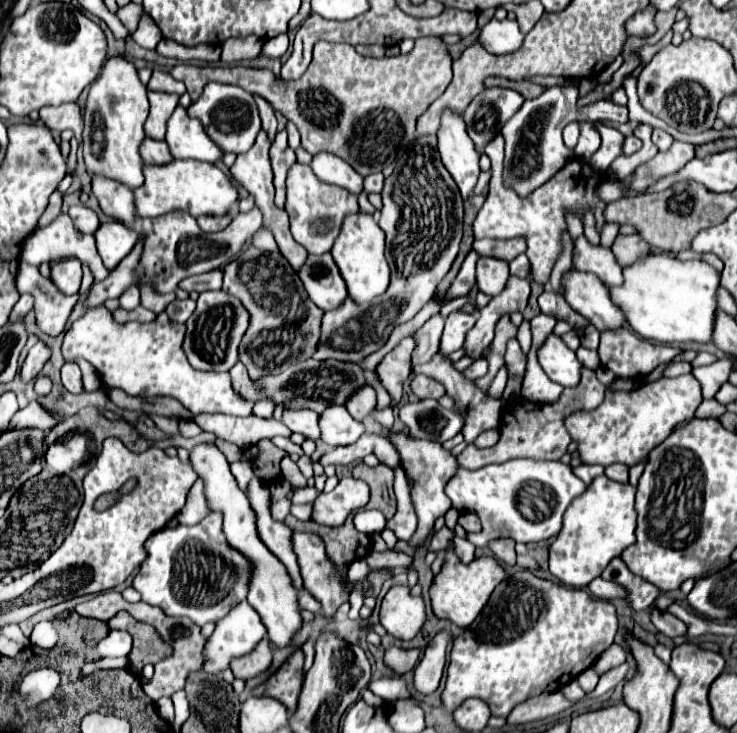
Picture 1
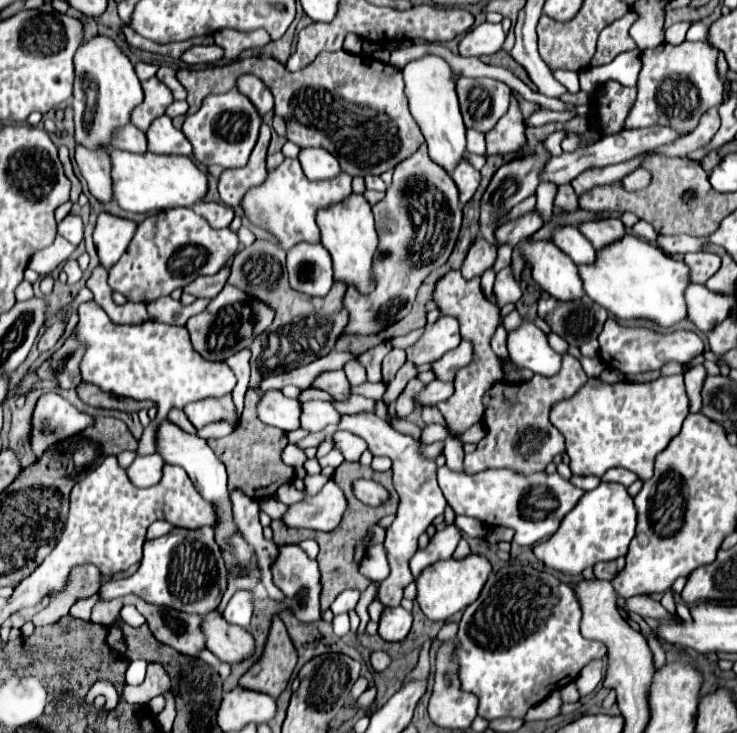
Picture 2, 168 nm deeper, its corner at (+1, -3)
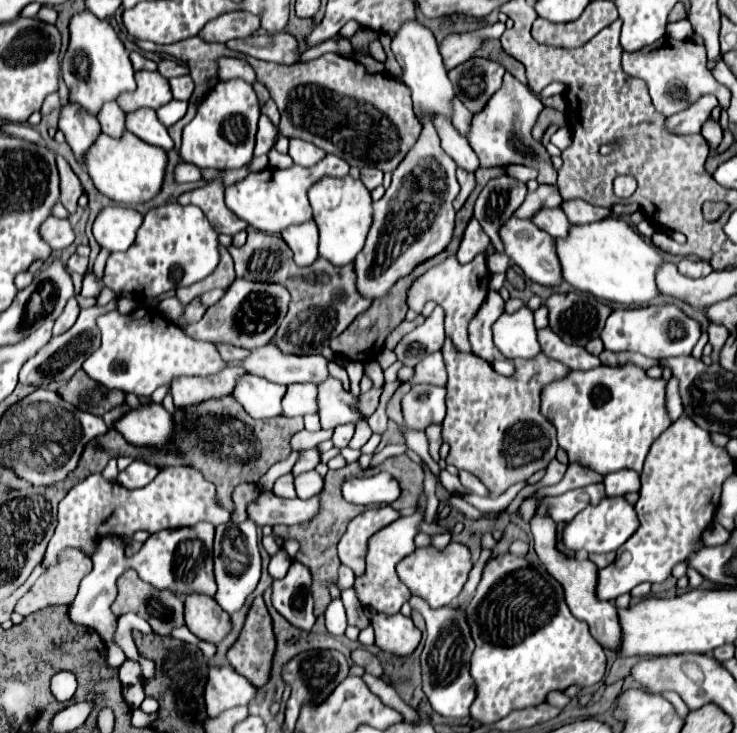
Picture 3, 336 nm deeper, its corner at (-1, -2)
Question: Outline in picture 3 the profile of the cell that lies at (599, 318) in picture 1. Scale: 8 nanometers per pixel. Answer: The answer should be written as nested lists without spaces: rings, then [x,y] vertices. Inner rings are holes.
[[[512,216],[512,220],[508,220],[508,224],[504,224],[502,228],[502,240],[504,240],[506,254],[514,260],[514,264],[522,268],[526,278],[548,288],[556,288],[562,284],[564,278],[562,278],[562,266],[556,254],[556,242],[552,236],[548,236],[548,232],[542,232],[530,220],[516,220]]]

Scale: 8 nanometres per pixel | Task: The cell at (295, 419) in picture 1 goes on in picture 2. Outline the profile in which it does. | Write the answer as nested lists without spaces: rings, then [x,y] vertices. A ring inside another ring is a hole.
[[[278,389],[264,391],[258,401],[258,419],[270,427],[294,431],[300,427],[300,401],[282,395]]]

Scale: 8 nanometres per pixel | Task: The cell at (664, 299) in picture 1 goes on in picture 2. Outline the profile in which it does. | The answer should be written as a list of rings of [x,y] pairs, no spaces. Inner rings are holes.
[[[630,231],[626,237],[598,249],[598,257],[594,259],[594,265],[578,265],[578,275],[582,277],[582,285],[586,289],[586,295],[592,297],[598,305],[608,309],[618,319],[652,319],[662,329],[672,329],[682,319],[686,319],[686,303],[684,303],[684,289],[690,283],[690,269],[684,261],[676,261],[668,257],[660,247],[634,237]]]

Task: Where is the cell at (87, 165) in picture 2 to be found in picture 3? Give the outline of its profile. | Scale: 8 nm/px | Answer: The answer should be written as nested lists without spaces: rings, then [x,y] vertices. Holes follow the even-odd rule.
[[[68,104],[60,110],[58,128],[64,132],[66,142],[70,144],[76,160],[84,166],[90,146],[96,142],[96,138],[102,132],[98,118],[88,116],[82,108],[76,108],[74,104]]]

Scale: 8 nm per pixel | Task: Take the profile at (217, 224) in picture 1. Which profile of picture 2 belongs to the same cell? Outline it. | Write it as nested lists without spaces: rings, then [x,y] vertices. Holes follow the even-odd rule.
[[[200,201],[198,205],[192,205],[192,209],[194,213],[202,215],[214,229],[228,227],[234,219],[234,211],[224,203],[216,203],[216,201]]]

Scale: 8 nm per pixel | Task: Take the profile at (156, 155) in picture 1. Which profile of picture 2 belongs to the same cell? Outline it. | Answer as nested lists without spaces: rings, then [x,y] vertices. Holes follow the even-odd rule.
[[[130,123],[118,129],[118,133],[114,133],[114,147],[126,149],[132,153],[146,153],[146,137],[138,127]]]

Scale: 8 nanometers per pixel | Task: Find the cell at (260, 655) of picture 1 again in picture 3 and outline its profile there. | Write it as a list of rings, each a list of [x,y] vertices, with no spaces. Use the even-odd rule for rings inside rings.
[[[186,596],[184,616],[190,632],[212,644],[222,642],[232,630],[230,616],[210,596]]]

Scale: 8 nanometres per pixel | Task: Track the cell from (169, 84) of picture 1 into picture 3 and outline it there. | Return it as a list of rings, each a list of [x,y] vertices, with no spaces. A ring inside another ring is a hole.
[[[180,76],[180,78],[170,78],[168,80],[172,86],[172,94],[176,100],[190,100],[192,92],[194,92],[194,84],[190,76]]]

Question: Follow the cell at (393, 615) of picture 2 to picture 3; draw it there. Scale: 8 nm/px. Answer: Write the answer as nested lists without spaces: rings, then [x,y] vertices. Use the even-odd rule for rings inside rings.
[[[400,612],[394,616],[376,614],[372,618],[372,626],[376,632],[376,646],[386,652],[408,656],[420,644],[420,630],[410,618],[402,616]]]

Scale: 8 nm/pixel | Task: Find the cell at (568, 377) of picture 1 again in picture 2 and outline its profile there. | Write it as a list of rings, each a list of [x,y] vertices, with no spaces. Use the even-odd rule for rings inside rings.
[[[522,321],[518,329],[506,333],[506,347],[510,359],[522,369],[544,377],[552,377],[560,369],[562,355],[548,345],[546,333],[530,321]]]

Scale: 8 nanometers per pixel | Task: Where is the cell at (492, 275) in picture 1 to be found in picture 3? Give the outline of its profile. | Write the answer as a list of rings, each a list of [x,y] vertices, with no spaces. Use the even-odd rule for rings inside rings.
[[[472,218],[470,224],[468,224],[468,228],[466,228],[466,232],[464,232],[464,238],[462,238],[462,244],[460,244],[460,250],[458,250],[456,258],[458,258],[460,264],[468,264],[478,254],[486,254],[488,246],[490,246],[488,236],[484,236],[484,230]]]

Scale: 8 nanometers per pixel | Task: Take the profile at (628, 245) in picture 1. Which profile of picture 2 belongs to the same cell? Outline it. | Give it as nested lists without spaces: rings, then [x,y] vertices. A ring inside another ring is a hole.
[[[614,217],[598,219],[598,221],[584,221],[578,225],[578,229],[596,249],[602,249],[602,245],[608,245],[626,233],[622,221]]]

